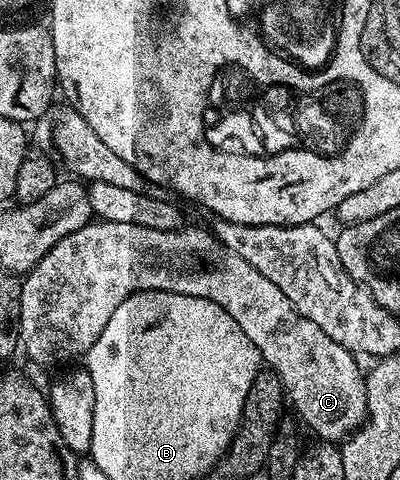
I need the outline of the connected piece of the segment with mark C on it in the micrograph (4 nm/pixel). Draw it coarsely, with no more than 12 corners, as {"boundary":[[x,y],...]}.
{"boundary":[[100,219],[20,289],[35,363],[86,356],[140,291],[225,309],[320,440],[367,418],[356,356],[208,228]]}

